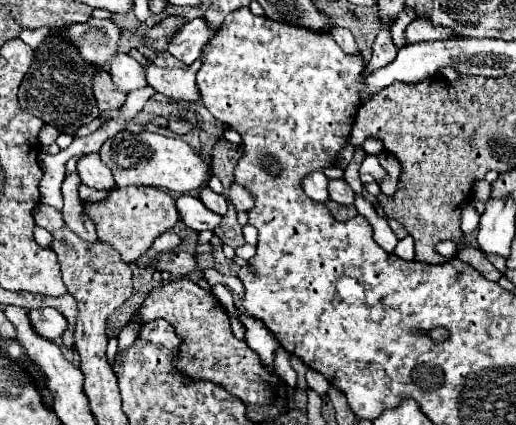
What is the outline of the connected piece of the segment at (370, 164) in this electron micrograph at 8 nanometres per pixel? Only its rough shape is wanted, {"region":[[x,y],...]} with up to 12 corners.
{"region":[[377,155],[365,157],[361,173],[371,173],[375,181],[385,177]]}

